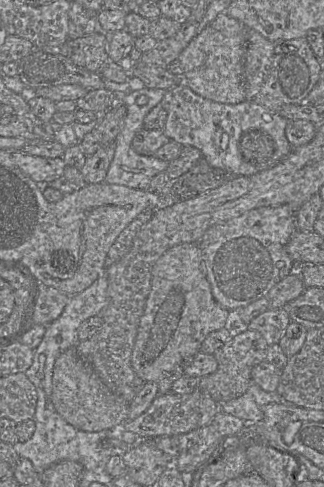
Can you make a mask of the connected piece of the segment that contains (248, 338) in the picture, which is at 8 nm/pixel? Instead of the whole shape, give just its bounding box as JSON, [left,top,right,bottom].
[198,328,267,403]

